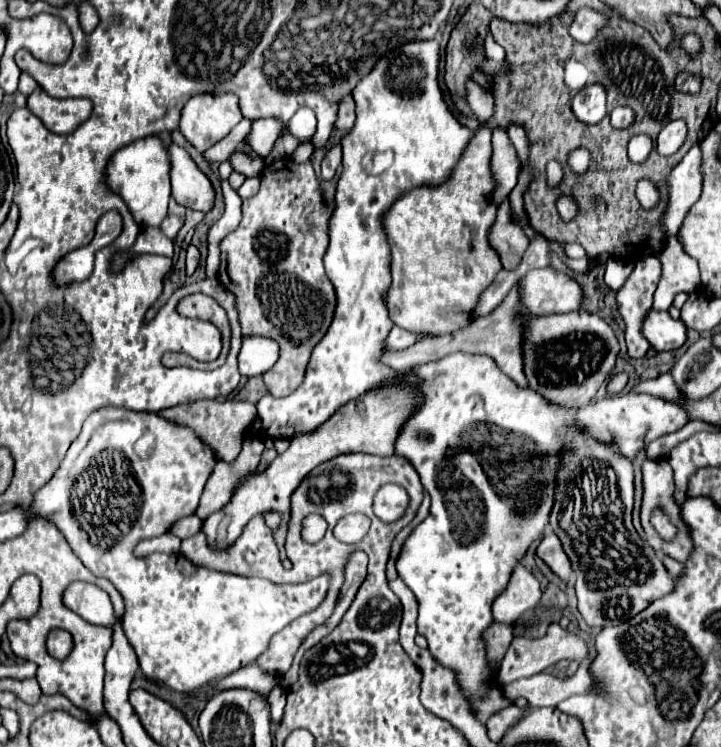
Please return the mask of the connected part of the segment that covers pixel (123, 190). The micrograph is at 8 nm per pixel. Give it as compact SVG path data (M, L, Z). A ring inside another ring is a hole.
M145 137L119 149L111 157L111 163L107 167L109 173L107 183L115 193L119 193L125 199L137 223L147 227L159 227L161 221L167 217L167 203L171 195L169 171L171 171L171 157L165 143L159 137Z

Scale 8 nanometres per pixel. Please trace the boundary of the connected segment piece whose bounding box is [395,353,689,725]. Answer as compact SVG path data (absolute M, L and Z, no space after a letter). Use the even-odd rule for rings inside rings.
M455 353L443 357L441 361L413 367L413 371L415 375L423 377L427 401L415 413L415 417L405 423L395 443L395 453L407 457L419 473L423 487L431 495L431 513L407 537L397 559L397 571L419 601L417 627L419 633L427 639L431 655L437 659L437 663L443 663L457 673L457 683L463 695L469 699L471 711L485 725L495 711L501 711L513 703L509 697L505 697L503 687L495 681L495 673L487 667L483 633L493 623L491 603L497 599L497 595L503 593L513 569L521 563L531 543L537 541L549 525L549 513L555 503L557 487L555 473L561 461L559 455L567 445L567 429L575 425L585 433L587 439L595 439L607 447L615 447L617 455L635 461L637 453L647 443L661 435L679 431L685 423L689 423L689 413L679 403L643 393L613 395L575 409L561 407L547 401L531 387L519 387L515 381L503 375L503 371L499 371L499 367L495 367L495 361L491 361L487 355ZM483 421L513 431L529 443L527 449L517 451L519 455L509 457L509 461L501 461L501 467L489 463L489 475L485 473L481 457L461 443L461 435Z

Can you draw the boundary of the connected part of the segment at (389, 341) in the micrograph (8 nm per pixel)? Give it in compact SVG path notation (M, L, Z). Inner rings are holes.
M393 327L385 339L385 349L389 351L397 351L397 349L407 349L413 343L417 343L419 339L423 339L421 335L411 335L409 331L401 329L401 327Z

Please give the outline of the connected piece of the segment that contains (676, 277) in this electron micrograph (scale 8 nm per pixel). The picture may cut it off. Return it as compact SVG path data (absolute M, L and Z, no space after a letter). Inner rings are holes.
M677 235L667 241L667 247L657 257L663 263L663 281L659 281L655 291L653 309L667 311L677 293L695 293L699 289L699 269L695 259L685 253Z

